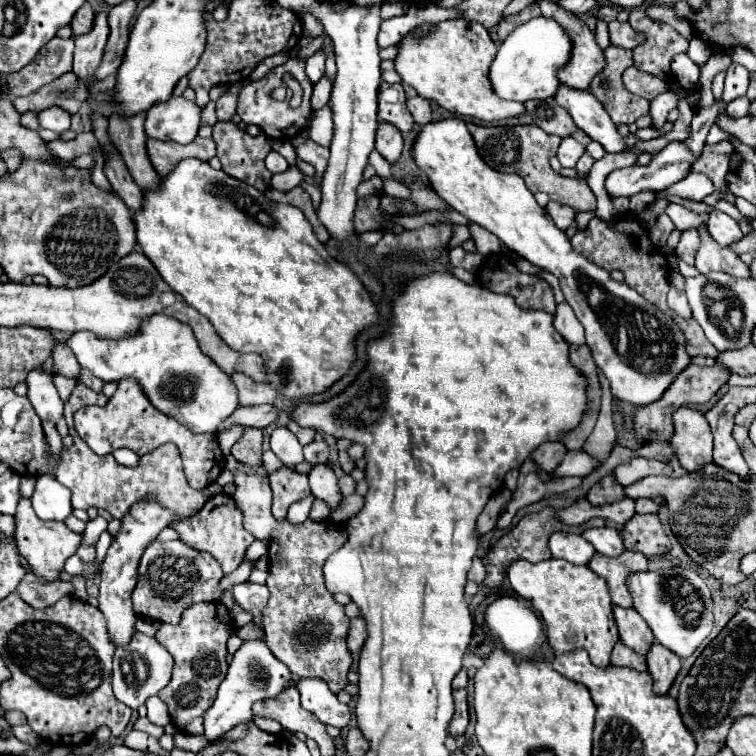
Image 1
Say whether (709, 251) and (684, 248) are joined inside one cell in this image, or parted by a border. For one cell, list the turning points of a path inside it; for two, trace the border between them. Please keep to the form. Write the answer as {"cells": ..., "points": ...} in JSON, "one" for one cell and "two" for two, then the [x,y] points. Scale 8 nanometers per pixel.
{"cells":"two","points":[[695,266],[696,254],[698,253],[700,247],[699,231]]}

